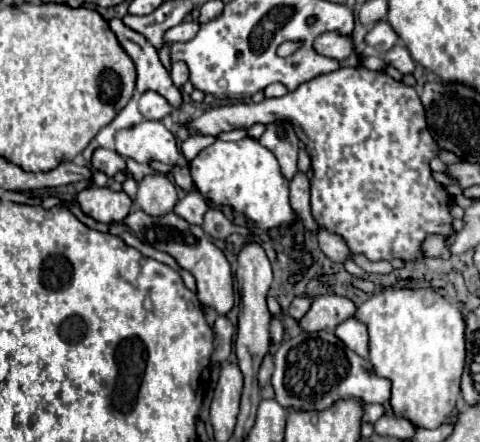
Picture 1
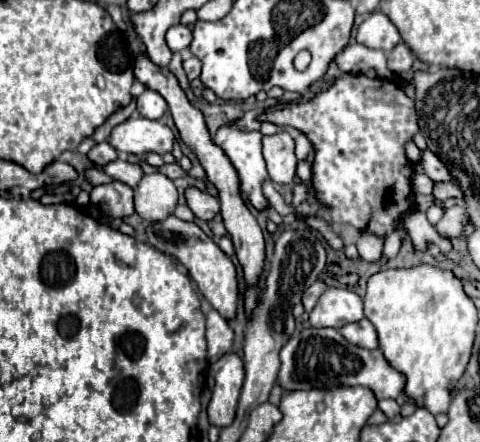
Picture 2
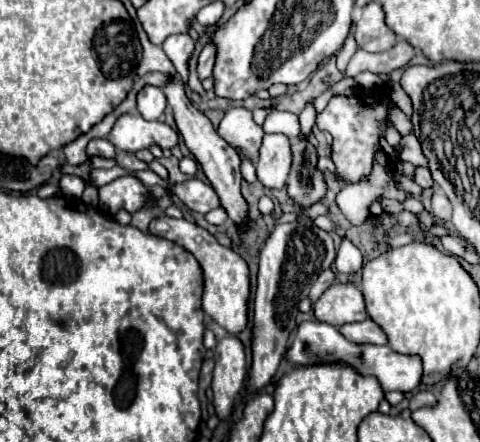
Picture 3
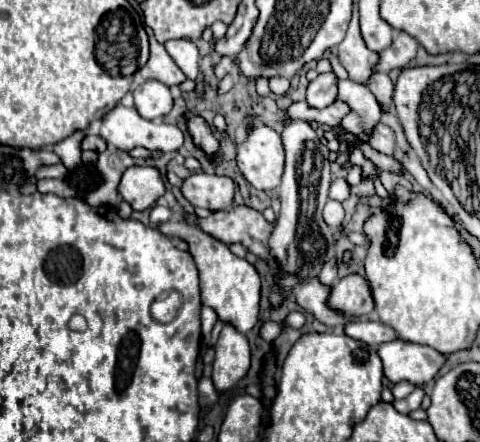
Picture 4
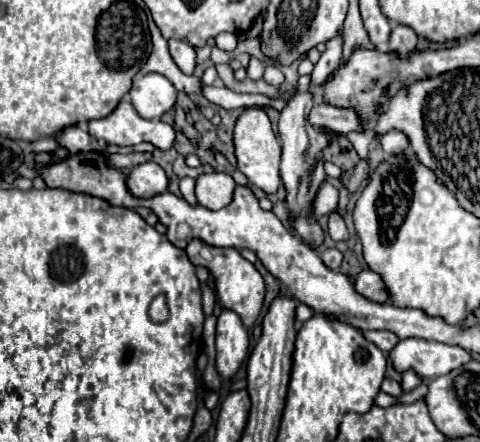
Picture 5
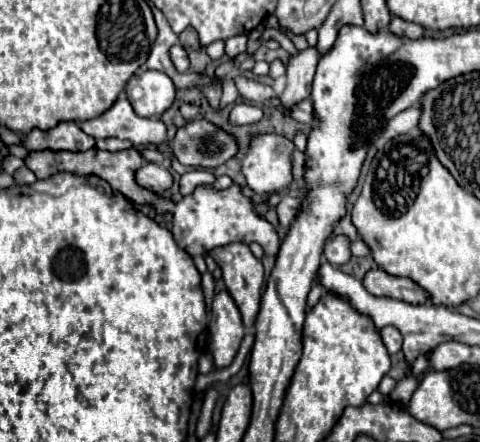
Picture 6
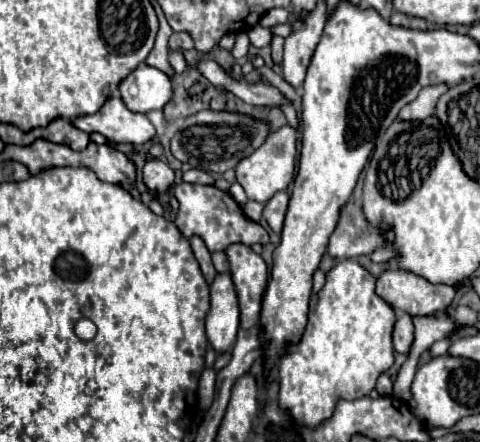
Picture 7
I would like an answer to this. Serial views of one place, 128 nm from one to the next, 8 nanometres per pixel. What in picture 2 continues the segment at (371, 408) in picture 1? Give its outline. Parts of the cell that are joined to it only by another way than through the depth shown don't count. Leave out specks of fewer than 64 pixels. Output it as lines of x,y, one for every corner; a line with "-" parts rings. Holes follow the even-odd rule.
388,398
388,400
380,400
378,402
378,408
392,420
398,412
400,412
400,406
398,406
398,402
396,400
392,400
392,398

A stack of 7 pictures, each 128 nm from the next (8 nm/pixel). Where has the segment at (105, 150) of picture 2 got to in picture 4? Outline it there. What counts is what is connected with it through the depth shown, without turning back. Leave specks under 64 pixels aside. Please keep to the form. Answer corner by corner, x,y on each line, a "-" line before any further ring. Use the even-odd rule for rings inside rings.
86,134
82,140
82,150
94,150
100,154
106,150
106,142
96,134

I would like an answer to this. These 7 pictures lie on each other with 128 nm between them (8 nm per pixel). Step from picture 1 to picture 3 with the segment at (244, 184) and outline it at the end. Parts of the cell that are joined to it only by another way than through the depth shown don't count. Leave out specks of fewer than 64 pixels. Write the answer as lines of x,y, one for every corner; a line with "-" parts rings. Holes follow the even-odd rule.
230,108
220,122
218,134
250,160
256,160
262,142
262,128
252,120
252,112
246,108

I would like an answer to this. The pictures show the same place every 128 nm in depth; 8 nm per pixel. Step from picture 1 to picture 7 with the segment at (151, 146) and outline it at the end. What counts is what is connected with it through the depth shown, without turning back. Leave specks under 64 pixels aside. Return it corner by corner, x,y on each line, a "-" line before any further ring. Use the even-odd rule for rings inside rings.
118,94
110,96
104,106
92,116
78,116
72,122
76,128
84,132
100,132
108,138
108,142
128,142
128,144
144,144
156,136
152,122
144,114
130,112

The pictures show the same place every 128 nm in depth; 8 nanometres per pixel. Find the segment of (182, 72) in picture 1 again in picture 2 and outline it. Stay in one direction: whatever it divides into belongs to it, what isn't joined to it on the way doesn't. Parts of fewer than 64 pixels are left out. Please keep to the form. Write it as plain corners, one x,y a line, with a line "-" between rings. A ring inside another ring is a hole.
192,56
192,58
184,60
184,70
186,70
186,76
188,76
190,80
194,80
194,78
198,78
198,76
200,76
200,68
202,68
200,58

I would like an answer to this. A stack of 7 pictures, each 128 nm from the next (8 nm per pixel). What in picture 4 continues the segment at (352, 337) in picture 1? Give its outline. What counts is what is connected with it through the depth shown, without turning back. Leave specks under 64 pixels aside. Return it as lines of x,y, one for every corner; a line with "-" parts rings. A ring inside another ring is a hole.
352,320
344,326
344,334
354,338
354,340
362,340
370,346
380,346
384,342
390,342
396,338
396,332
392,328
388,328
386,324
378,322
378,320

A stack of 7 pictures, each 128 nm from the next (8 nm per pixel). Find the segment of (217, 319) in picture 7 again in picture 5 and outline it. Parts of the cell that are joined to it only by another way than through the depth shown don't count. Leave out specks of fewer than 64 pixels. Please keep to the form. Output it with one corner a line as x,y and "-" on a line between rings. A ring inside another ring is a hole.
222,308
216,326
216,370
220,372
220,376
234,376
246,354
248,332
240,316
228,308

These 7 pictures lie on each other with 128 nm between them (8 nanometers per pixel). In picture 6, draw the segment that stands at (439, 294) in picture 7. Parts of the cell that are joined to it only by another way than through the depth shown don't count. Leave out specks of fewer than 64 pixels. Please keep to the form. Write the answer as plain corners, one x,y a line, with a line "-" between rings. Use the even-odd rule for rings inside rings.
370,270
364,278
364,288
374,296
394,298
408,304
426,304
430,300
428,292
410,278
398,278
384,270

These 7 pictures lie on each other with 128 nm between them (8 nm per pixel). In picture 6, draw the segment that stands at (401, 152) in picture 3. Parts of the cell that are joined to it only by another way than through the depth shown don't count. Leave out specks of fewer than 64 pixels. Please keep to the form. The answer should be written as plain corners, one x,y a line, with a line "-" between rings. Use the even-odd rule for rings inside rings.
302,100
300,104
294,104
290,108
290,114
294,120
302,122
302,124
314,124
314,118
312,118
312,102
310,100

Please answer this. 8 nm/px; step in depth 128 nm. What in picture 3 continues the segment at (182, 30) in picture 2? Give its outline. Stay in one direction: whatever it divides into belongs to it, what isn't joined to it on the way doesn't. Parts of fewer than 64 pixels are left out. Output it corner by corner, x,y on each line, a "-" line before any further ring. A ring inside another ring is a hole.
174,34
174,36
168,36
162,44
166,56
172,60
172,64
176,66
178,70
178,76
180,80
186,84
188,82
188,60
192,58
194,54
194,42
188,34

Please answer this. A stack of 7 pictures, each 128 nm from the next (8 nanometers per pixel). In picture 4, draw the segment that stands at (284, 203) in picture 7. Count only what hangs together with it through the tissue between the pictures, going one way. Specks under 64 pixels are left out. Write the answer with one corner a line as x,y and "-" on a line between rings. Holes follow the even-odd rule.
334,180
332,184
330,184
330,194
328,194
328,198
330,200
338,200
338,202
344,202
350,194
348,194
348,182
346,180

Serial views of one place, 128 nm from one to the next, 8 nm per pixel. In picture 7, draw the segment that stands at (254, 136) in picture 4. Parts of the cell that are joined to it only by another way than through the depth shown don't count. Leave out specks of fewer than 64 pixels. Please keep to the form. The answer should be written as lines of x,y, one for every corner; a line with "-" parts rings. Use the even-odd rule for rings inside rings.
286,124
278,132
272,132
272,136
268,136
268,140
258,150
254,150
250,156
238,162
236,180
242,184
250,200
264,204
276,192
286,190
286,186
294,180
294,156
296,156
296,130

